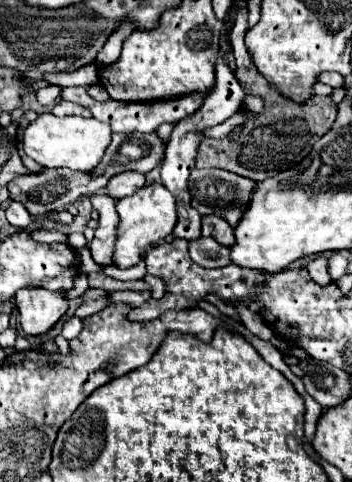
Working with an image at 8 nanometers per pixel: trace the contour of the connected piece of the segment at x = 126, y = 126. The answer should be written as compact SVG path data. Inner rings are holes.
M73 86L73 88L61 88L61 98L69 100L69 102L77 102L85 108L91 110L93 118L107 122L111 126L113 132L123 132L123 134L131 134L131 132L155 132L159 124L169 122L169 124L177 124L179 120L183 120L185 116L193 114L201 104L203 104L203 94L191 94L191 96L183 96L177 100L161 100L161 102L143 102L143 104L129 104L129 102L115 102L115 100L107 100L107 102L97 102L87 94L87 88L81 86Z

